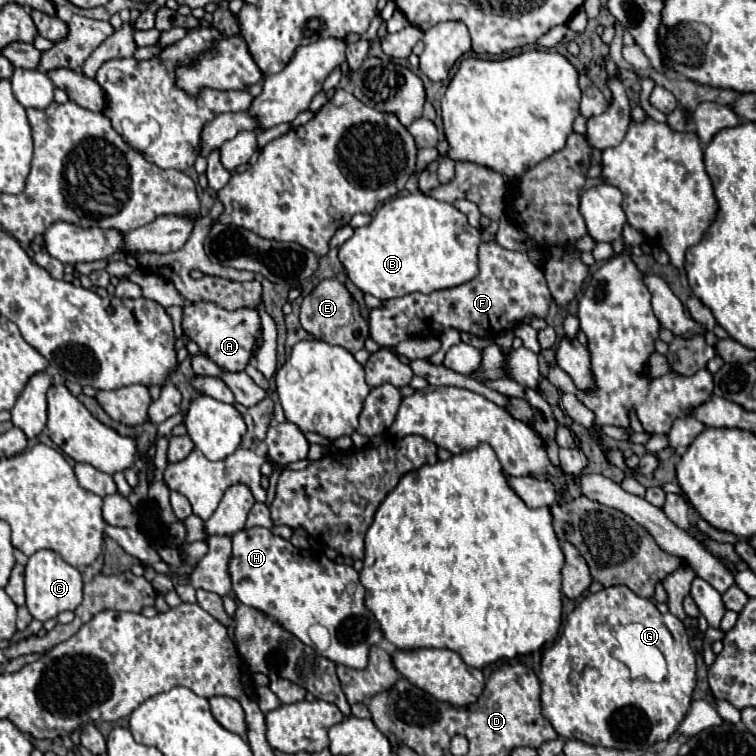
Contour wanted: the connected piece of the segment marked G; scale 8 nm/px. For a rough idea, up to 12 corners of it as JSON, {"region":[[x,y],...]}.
{"region":[[625,586],[543,652],[563,740],[647,750],[689,710],[683,622]]}

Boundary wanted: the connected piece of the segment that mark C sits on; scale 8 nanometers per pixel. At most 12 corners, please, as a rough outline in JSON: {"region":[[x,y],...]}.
{"region":[[53,550],[25,566],[27,610],[45,622],[83,600],[81,572]]}

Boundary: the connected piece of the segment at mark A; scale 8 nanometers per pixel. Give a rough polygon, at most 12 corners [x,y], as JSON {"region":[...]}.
{"region":[[183,308],[183,332],[225,372],[245,372],[257,308]]}

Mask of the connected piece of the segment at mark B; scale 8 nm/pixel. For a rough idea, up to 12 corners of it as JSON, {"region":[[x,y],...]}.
{"region":[[415,192],[339,248],[391,300],[473,280],[481,232]]}

